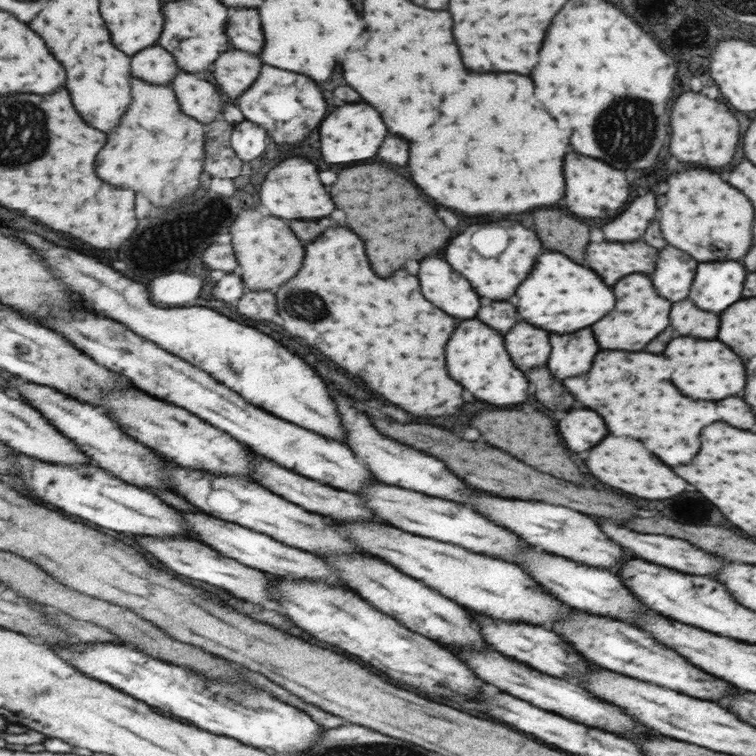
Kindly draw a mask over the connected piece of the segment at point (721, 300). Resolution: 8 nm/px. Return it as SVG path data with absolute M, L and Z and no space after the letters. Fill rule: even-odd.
M733 260L707 262L697 268L697 288L693 288L693 304L705 312L721 312L741 298L745 268Z

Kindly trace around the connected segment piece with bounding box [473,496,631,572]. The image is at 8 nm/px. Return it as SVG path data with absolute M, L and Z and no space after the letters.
M497 496L477 498L473 506L479 512L485 512L485 516L493 516L493 520L501 520L505 528L513 528L513 532L525 536L525 540L533 544L535 552L563 556L567 560L581 562L585 566L599 568L599 570L609 570L609 572L615 572L615 568L619 570L619 566L631 558L631 554L625 548L621 548L617 542L609 540L609 536L605 536L589 516L563 506L523 502L523 500L503 500Z

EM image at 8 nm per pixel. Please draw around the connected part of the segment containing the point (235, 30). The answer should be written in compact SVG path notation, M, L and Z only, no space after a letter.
M233 8L233 20L229 20L229 40L233 40L235 50L259 56L263 46L263 32L259 28L257 10Z

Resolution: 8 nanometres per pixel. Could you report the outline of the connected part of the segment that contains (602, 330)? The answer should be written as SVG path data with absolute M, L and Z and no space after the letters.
M643 274L625 276L625 280L613 288L617 288L617 312L609 312L601 324L593 324L593 332L597 332L597 340L601 340L601 350L639 352L649 340L653 340L663 328L669 326L667 314L671 306L667 300L653 292L649 278Z

